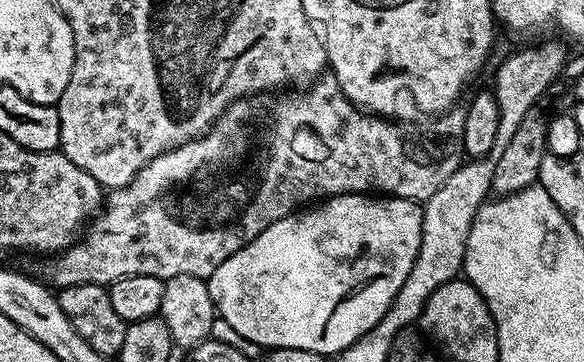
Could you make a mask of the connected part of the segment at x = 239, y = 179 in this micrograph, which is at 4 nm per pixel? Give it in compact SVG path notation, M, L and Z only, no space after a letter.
M330 73L320 75L310 86L300 91L303 91L300 95L276 94L274 96L276 99L271 104L267 104L268 96L263 93L237 99L216 119L214 127L206 135L153 157L153 161L146 163L137 172L129 186L116 187L106 196L101 210L86 224L81 237L76 238L75 242L66 247L65 250L52 254L48 258L51 260L43 267L44 276L42 275L42 278L55 289L85 285L86 283L107 287L117 282L118 279L137 277L138 275L157 277L164 281L182 275L208 280L217 269L217 265L221 265L221 261L233 257L233 253L237 253L245 244L256 239L265 229L269 229L269 225L273 225L273 221L300 210L304 205L329 199L333 195L354 195L356 193L386 193L396 199L426 201L429 197L433 197L433 193L437 193L437 189L441 189L441 185L445 185L445 181L449 181L449 177L453 177L453 173L465 162L463 130L465 129L466 110L462 106L456 105L450 111L438 116L434 120L436 132L427 131L424 135L418 135L415 131L406 131L403 128L406 126L402 122L373 115L356 107L354 103L349 101L349 97L345 97L341 85Z

